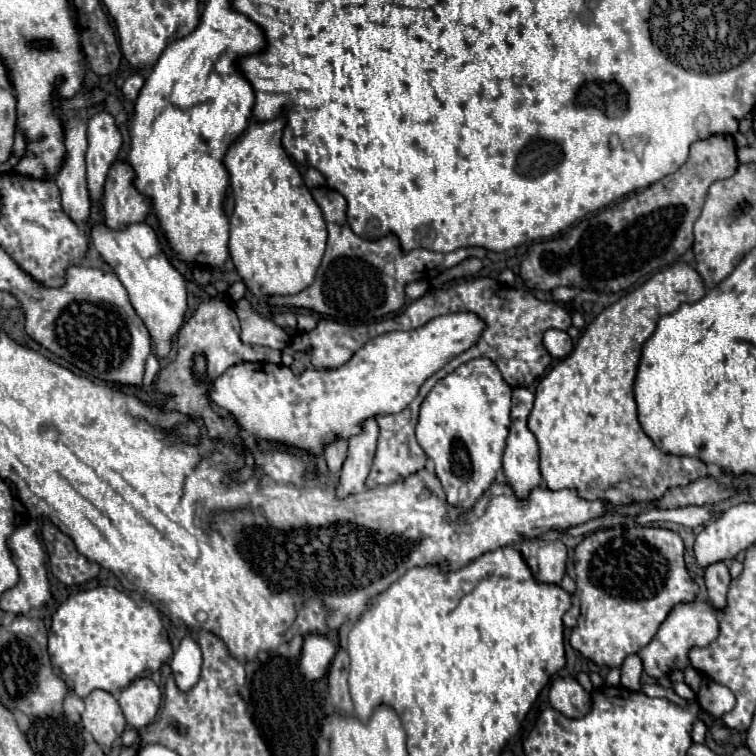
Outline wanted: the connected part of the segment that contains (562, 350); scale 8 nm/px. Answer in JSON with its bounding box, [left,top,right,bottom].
[544,329,572,359]

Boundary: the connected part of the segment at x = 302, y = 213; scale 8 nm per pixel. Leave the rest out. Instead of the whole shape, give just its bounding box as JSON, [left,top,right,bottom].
[224,119,326,299]

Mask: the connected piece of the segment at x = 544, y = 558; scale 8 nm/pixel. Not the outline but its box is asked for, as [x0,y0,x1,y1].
[520,539,566,585]

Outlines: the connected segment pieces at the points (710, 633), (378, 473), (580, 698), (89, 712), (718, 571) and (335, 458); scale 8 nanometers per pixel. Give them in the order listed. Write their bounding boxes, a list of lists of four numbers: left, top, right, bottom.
[[638,601,718,679],[366,409,426,489],[550,679,590,719],[82,691,126,747],[704,563,732,611],[324,439,348,475]]

